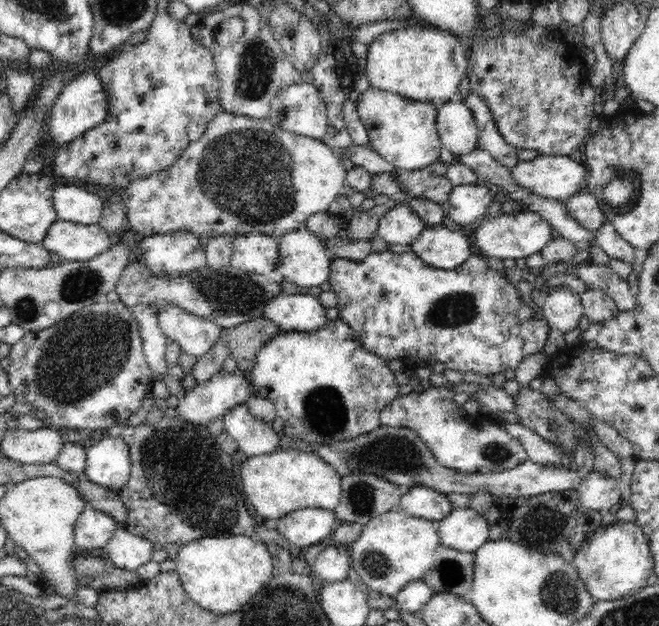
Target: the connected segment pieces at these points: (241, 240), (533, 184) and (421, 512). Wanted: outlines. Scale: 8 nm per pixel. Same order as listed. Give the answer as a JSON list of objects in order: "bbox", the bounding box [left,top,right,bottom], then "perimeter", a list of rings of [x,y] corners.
[{"bbox":[230,231,279,275],"perimeter":[[[256,231],[237,236],[232,242],[230,265],[240,270],[266,275],[277,269],[279,237]]]},{"bbox":[511,155,588,203],"perimeter":[[[538,155],[533,160],[518,161],[511,175],[520,186],[543,198],[556,200],[557,202],[566,203],[566,200],[572,198],[573,194],[588,186],[585,165],[582,162],[574,161],[569,156]]]},{"bbox":[397,486,453,521],"perimeter":[[[414,486],[403,493],[397,504],[398,510],[427,521],[441,521],[453,507],[446,494],[422,486]]]}]

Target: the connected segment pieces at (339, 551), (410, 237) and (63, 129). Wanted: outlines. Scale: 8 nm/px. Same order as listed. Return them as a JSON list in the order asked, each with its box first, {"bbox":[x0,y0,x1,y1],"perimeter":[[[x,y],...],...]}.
[{"bbox":[311,546,350,583],"perimeter":[[[328,546],[316,556],[311,574],[320,576],[325,583],[338,582],[346,579],[350,567],[350,557],[345,548]]]},{"bbox":[376,205,424,245],"perimeter":[[[400,205],[382,215],[376,234],[388,244],[411,245],[424,227],[421,218],[410,207]]]},{"bbox":[47,72,108,146],"perimeter":[[[96,72],[80,74],[56,97],[52,105],[52,114],[48,120],[47,136],[54,144],[64,146],[67,142],[72,142],[74,138],[78,138],[78,135],[90,130],[90,127],[105,121],[108,115],[107,96],[102,83],[99,81],[98,74]]]}]

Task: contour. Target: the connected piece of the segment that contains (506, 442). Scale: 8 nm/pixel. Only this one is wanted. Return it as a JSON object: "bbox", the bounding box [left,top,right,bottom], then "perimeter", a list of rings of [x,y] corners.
{"bbox":[379,385,528,474],"perimeter":[[[432,385],[422,392],[412,391],[400,395],[382,410],[379,419],[381,426],[408,428],[416,432],[440,466],[466,474],[501,472],[520,466],[528,460],[522,443],[511,438],[502,424],[492,424],[487,428],[482,426],[482,418],[468,414],[454,401],[455,392],[448,385],[438,388]]]}

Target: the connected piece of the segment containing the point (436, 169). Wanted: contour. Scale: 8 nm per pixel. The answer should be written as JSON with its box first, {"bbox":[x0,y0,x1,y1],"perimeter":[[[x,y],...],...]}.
{"bbox":[396,160,453,205],"perimeter":[[[436,160],[424,168],[416,170],[397,170],[396,179],[400,187],[411,198],[426,198],[440,205],[448,201],[453,186],[447,177],[450,163]]]}

